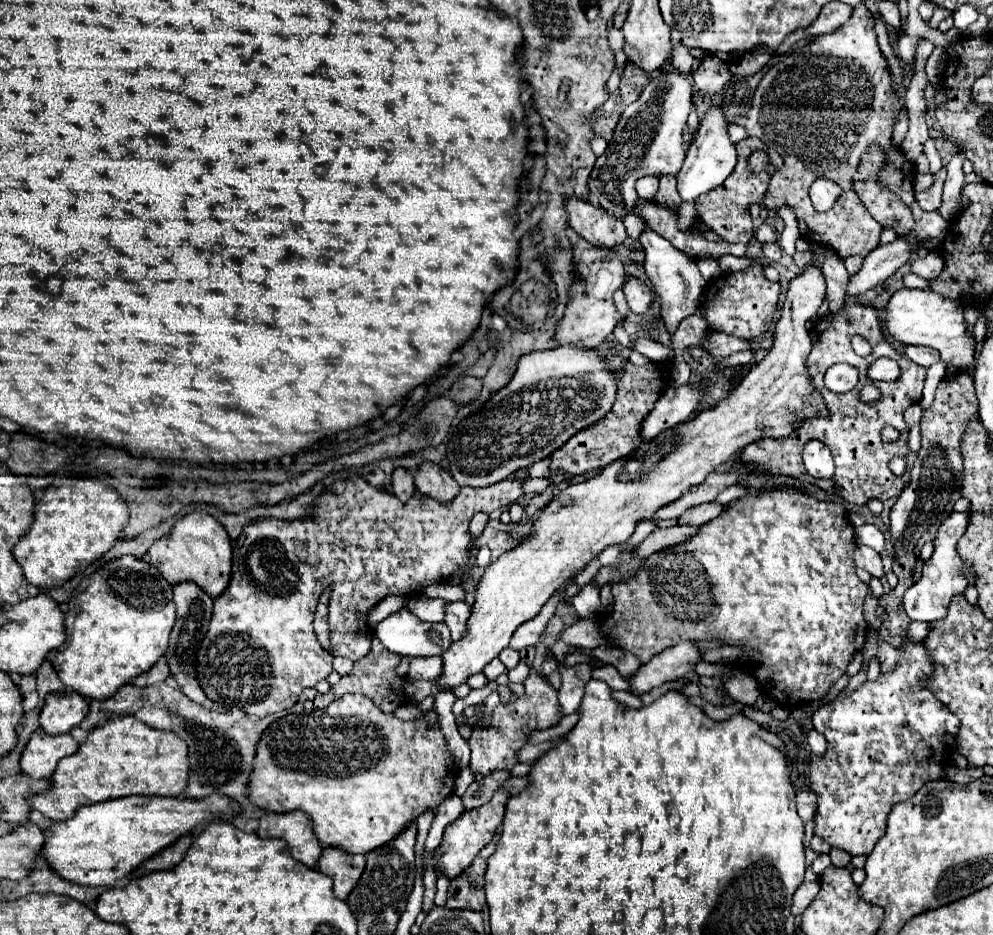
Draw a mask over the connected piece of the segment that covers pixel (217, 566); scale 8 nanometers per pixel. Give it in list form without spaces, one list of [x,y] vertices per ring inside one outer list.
[[[191,512],[179,518],[169,536],[155,540],[147,552],[149,562],[163,574],[169,584],[179,584],[183,580],[197,582],[209,596],[219,596],[231,576],[231,538],[221,522],[217,522],[207,512]]]

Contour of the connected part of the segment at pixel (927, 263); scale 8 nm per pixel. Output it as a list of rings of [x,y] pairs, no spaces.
[[[929,252],[925,258],[917,258],[911,262],[911,272],[925,278],[925,280],[939,276],[941,270],[943,270],[943,258],[937,252]]]

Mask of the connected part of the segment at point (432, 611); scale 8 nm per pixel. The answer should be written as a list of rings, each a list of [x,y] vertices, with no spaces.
[[[415,596],[407,602],[407,608],[425,622],[441,622],[443,620],[443,606],[445,600],[439,598],[429,598],[429,596]]]

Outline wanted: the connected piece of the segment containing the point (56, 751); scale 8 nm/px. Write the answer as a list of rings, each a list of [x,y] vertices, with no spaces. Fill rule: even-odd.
[[[33,732],[21,754],[21,772],[31,778],[49,778],[57,762],[75,754],[77,748],[79,744],[71,734],[49,736],[45,732]]]

